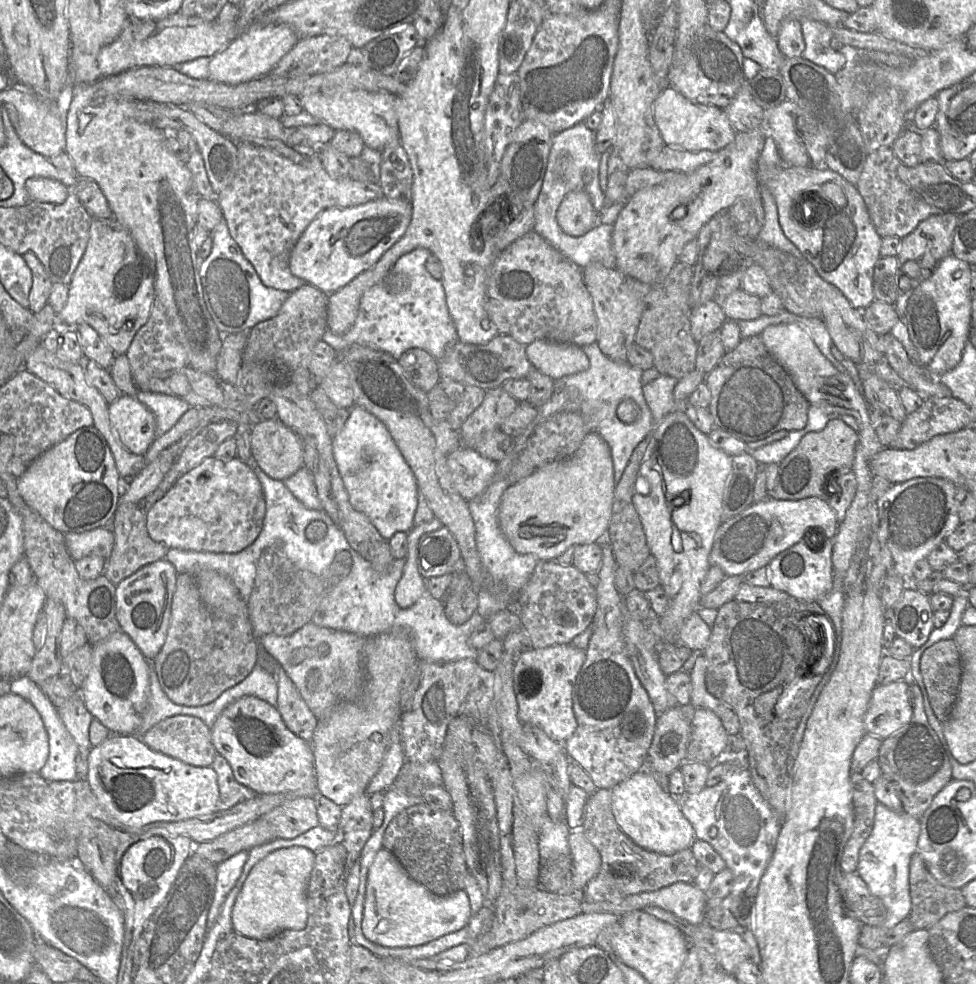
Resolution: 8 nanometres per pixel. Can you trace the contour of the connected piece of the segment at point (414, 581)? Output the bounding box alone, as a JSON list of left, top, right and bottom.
[394,517,442,608]

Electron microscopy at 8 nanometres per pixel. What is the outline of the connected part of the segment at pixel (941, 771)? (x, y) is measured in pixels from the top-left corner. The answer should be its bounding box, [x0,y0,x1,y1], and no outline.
[878,683,952,819]

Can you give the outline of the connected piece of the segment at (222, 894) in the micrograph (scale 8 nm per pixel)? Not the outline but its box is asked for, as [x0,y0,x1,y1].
[206,851,248,934]

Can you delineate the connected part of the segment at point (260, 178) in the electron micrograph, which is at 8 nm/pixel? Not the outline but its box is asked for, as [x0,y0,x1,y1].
[217,143,382,293]

